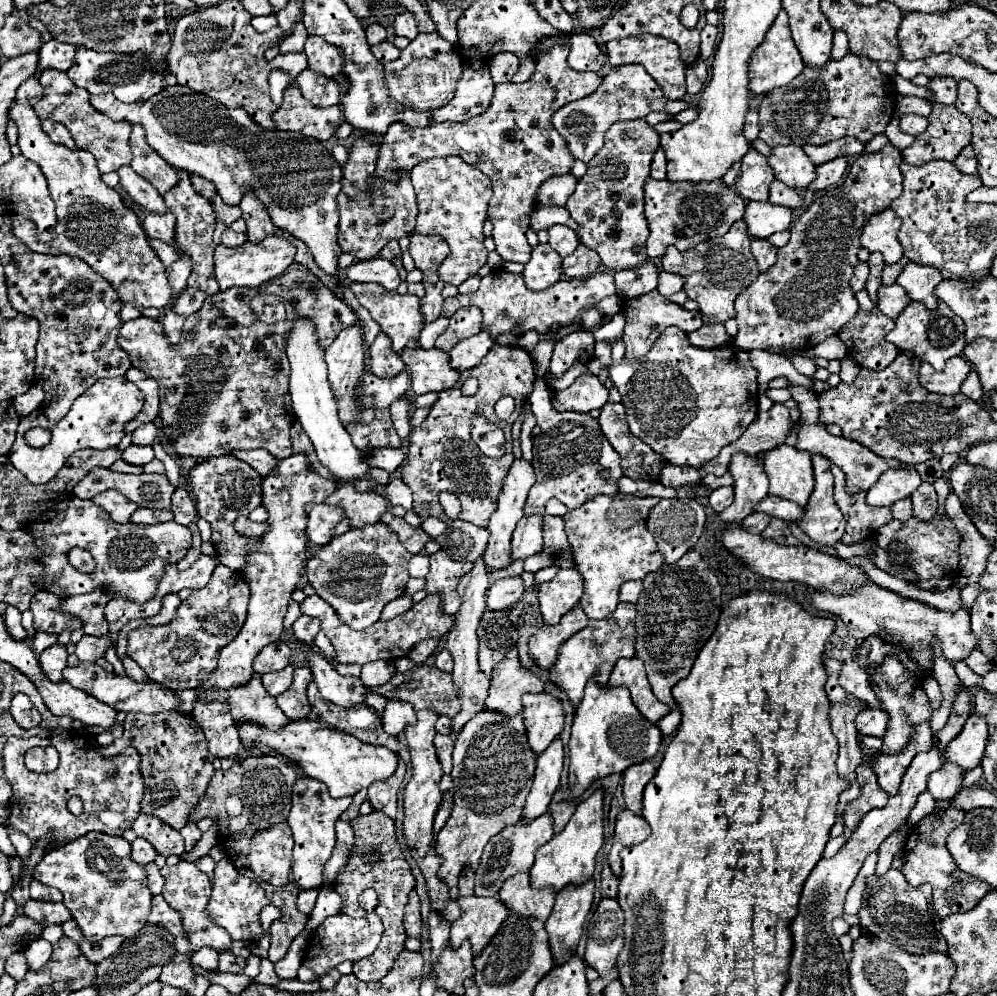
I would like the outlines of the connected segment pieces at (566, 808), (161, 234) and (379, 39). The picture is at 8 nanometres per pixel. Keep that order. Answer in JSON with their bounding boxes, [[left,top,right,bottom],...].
[[549,801,575,833],[143,211,175,245],[365,23,387,45]]

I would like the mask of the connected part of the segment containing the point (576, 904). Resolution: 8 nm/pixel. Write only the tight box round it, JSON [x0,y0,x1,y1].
[545,879,595,963]

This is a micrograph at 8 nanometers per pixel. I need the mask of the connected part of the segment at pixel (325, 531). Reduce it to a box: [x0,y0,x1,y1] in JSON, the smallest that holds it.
[307,505,345,545]

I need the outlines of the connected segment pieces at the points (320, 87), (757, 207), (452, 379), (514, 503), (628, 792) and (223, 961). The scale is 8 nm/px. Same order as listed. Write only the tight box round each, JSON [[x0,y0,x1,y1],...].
[[295,69,341,107],[745,201,793,239],[403,349,459,395],[485,459,535,567],[623,761,655,815],[219,951,245,973]]

